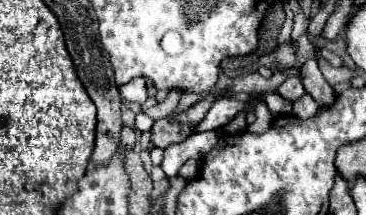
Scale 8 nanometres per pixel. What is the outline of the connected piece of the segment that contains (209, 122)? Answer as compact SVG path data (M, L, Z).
M221 97L213 103L213 107L207 111L207 115L203 117L203 121L199 125L195 125L195 133L203 133L203 131L215 131L221 129L225 123L229 123L241 109L245 107L245 103L229 99L229 97Z

